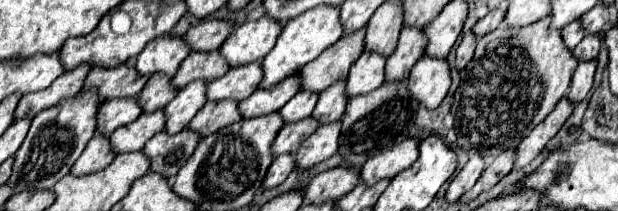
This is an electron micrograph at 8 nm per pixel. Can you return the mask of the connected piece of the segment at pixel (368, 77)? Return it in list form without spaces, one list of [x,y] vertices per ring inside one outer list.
[[[365,50],[349,72],[347,96],[353,98],[379,88],[385,82],[385,60],[385,56],[377,56],[377,52]]]

